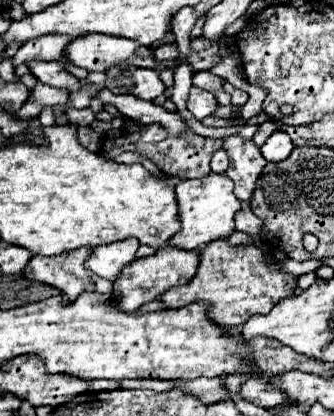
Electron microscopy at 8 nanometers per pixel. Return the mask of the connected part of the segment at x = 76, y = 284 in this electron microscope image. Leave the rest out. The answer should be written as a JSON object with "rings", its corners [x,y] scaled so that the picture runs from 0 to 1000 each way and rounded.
{"rings":[[[243,591],[231,601],[183,606],[171,615],[105,611],[75,644],[75,668],[177,692],[213,726],[243,702],[326,707],[338,683],[284,663],[254,639],[266,611],[278,611],[272,591]]]}

